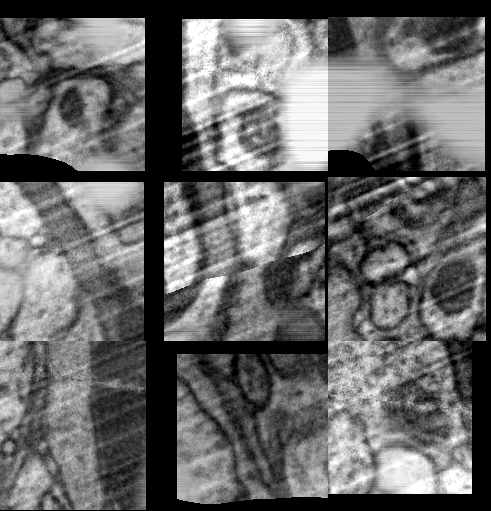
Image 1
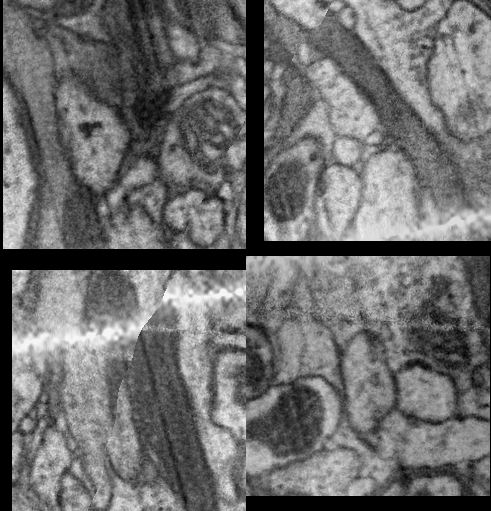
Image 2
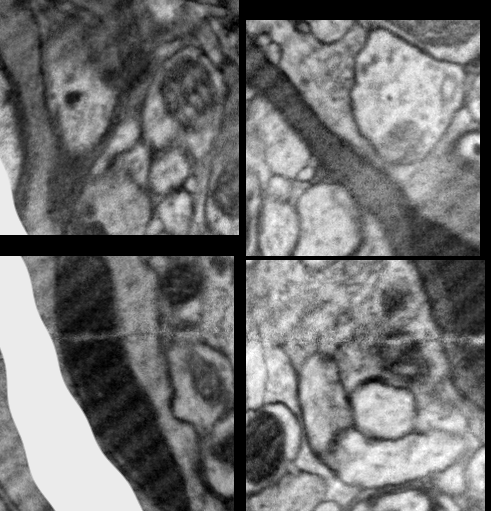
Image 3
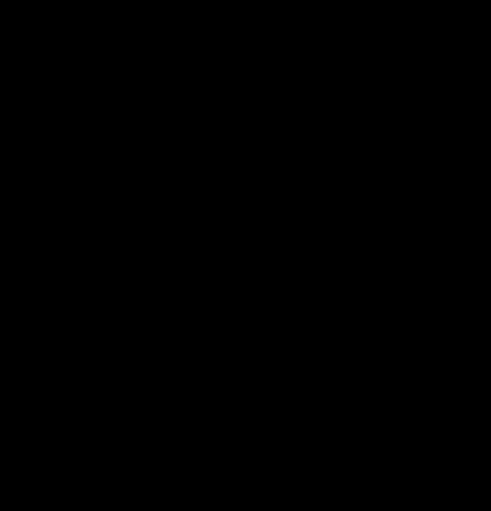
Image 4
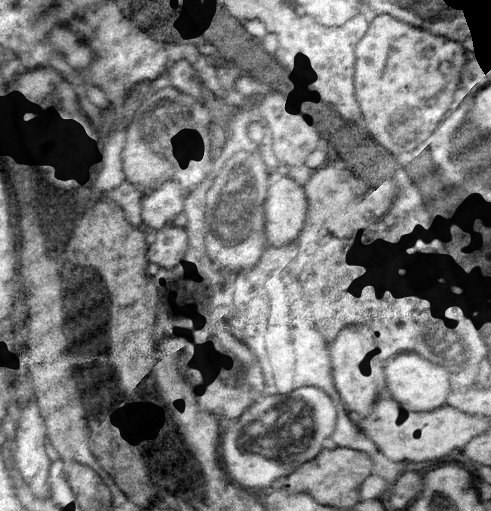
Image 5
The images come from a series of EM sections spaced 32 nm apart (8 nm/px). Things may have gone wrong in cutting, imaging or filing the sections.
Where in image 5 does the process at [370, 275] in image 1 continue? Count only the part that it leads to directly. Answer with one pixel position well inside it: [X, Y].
[164, 204]

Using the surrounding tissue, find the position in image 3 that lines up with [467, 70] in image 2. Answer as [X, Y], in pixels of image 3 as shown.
[393, 96]

